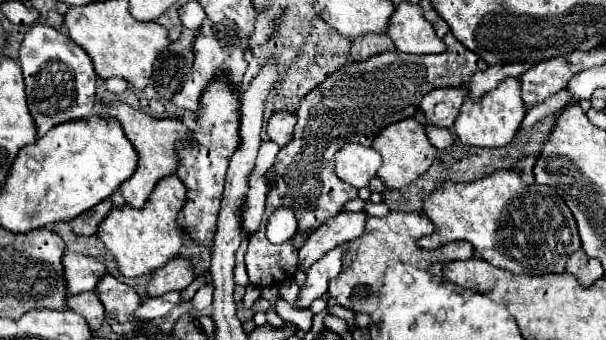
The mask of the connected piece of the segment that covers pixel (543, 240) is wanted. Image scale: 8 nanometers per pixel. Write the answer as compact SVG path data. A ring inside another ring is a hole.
M500 170L492 176L486 176L484 180L476 180L470 184L446 184L424 200L424 212L434 222L436 232L432 236L418 240L422 248L432 250L454 240L466 240L486 262L512 274L564 272L568 256L582 248L576 220L570 208L566 206L564 198L552 186L526 184L514 170Z

